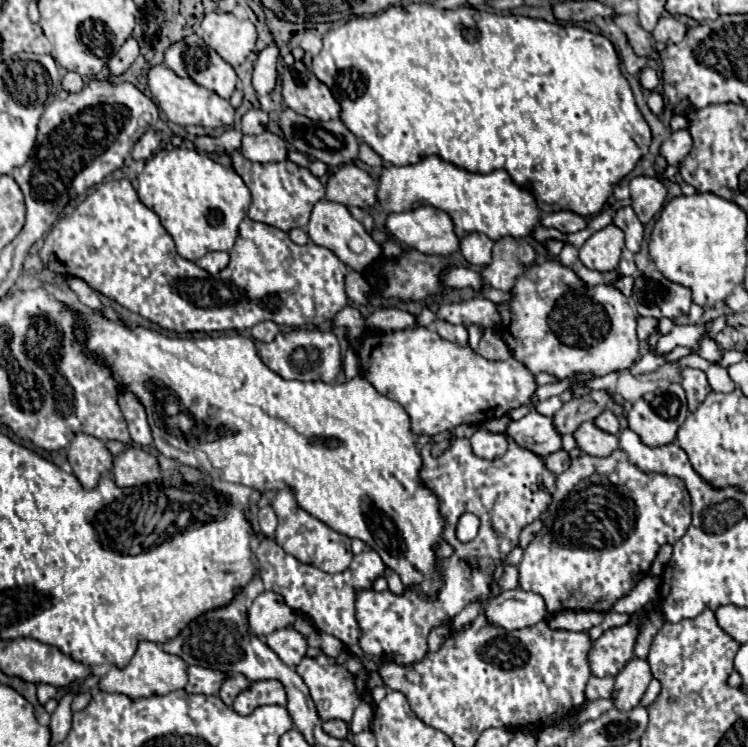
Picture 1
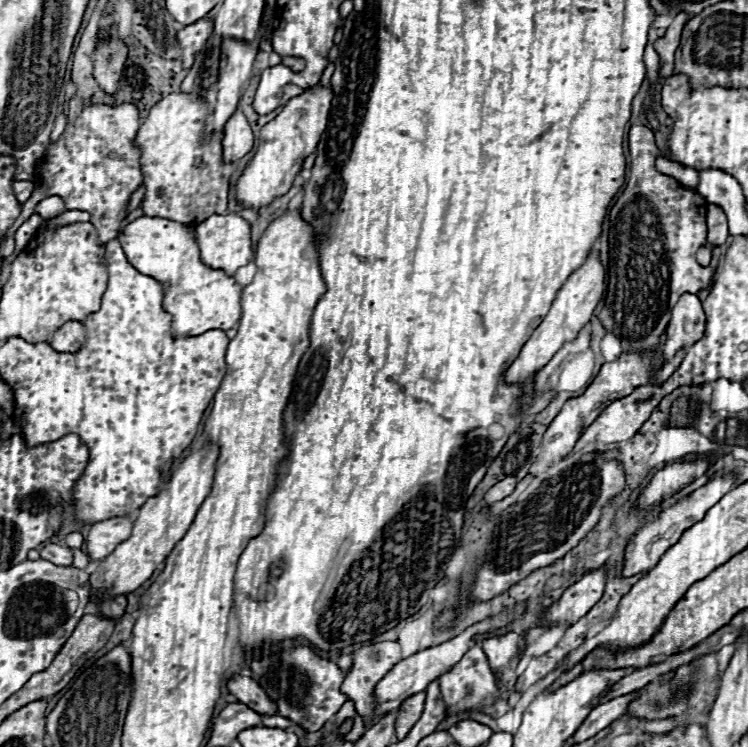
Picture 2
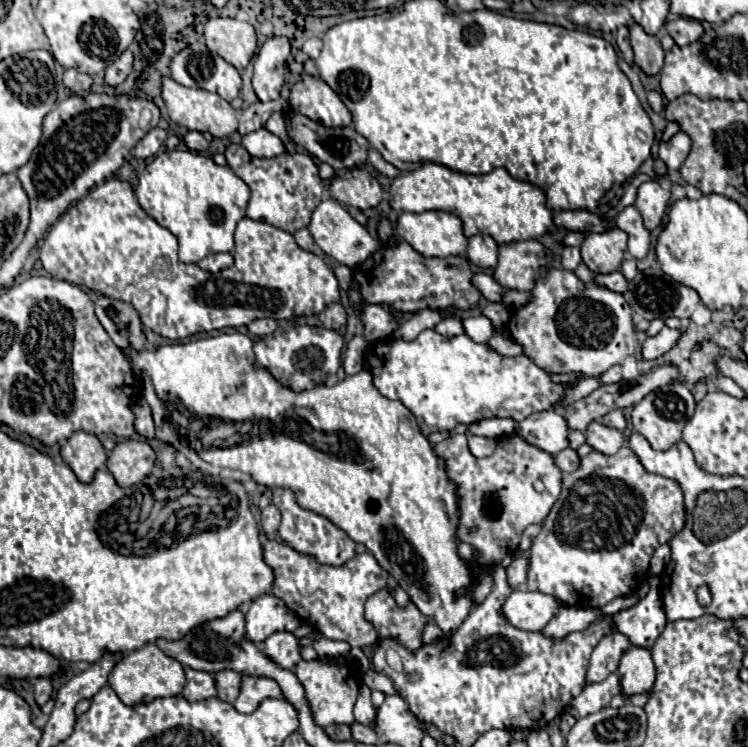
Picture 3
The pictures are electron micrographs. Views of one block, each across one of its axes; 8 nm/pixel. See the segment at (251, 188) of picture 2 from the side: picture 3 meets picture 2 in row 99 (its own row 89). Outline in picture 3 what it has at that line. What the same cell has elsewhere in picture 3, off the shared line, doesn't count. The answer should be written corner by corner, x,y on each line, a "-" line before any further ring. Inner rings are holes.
302,76
302,80
292,84
290,104
296,112
326,128
344,128
352,124
352,112
320,78

